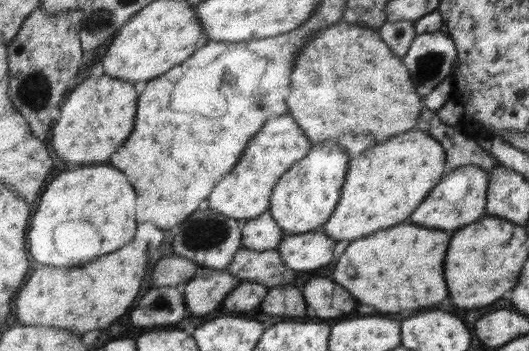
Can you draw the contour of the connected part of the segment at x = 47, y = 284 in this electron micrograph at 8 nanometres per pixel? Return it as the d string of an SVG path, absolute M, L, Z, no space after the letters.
M134 240L128 248L102 256L98 262L88 262L80 268L44 266L29 276L28 284L20 289L16 297L18 318L26 326L54 326L74 334L96 330L96 322L100 330L108 328L132 308L146 272L148 244L140 240Z

